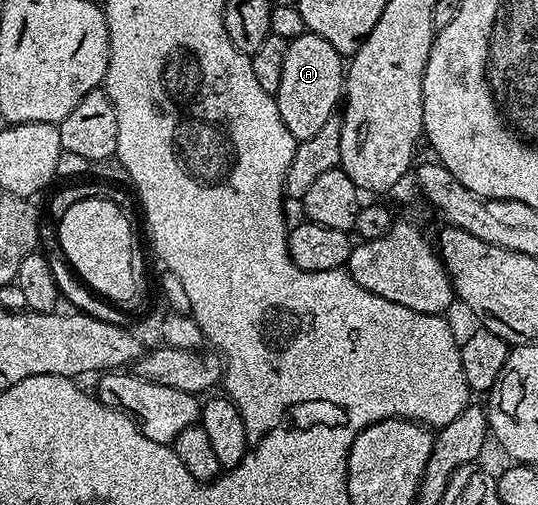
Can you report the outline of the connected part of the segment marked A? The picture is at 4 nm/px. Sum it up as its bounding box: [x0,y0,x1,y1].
[276,31,344,141]

